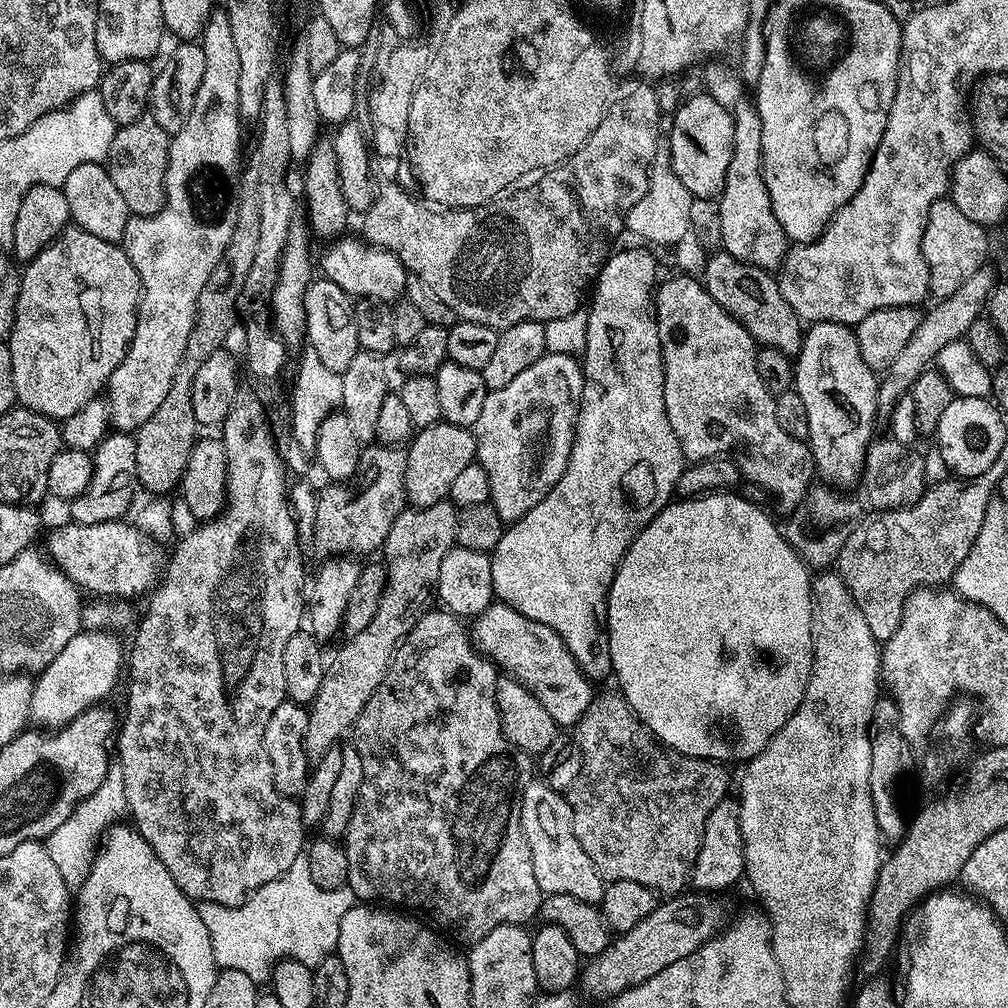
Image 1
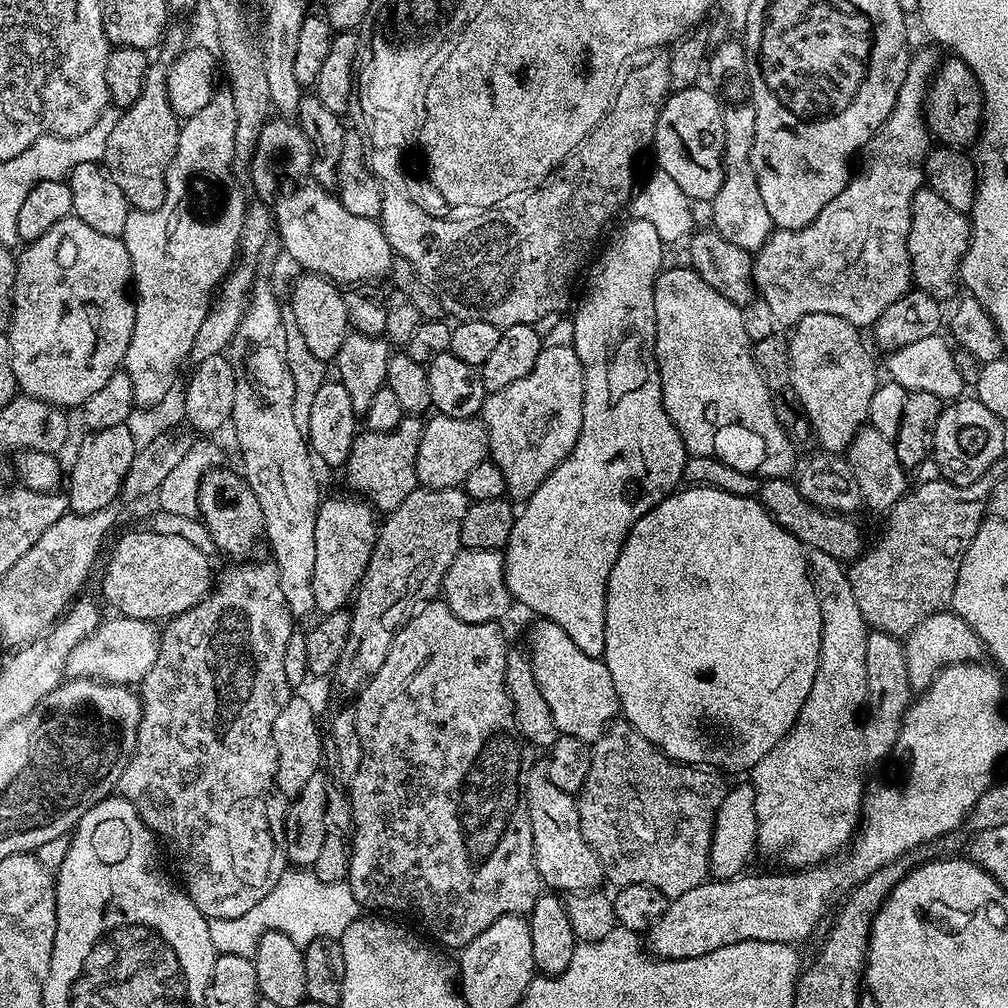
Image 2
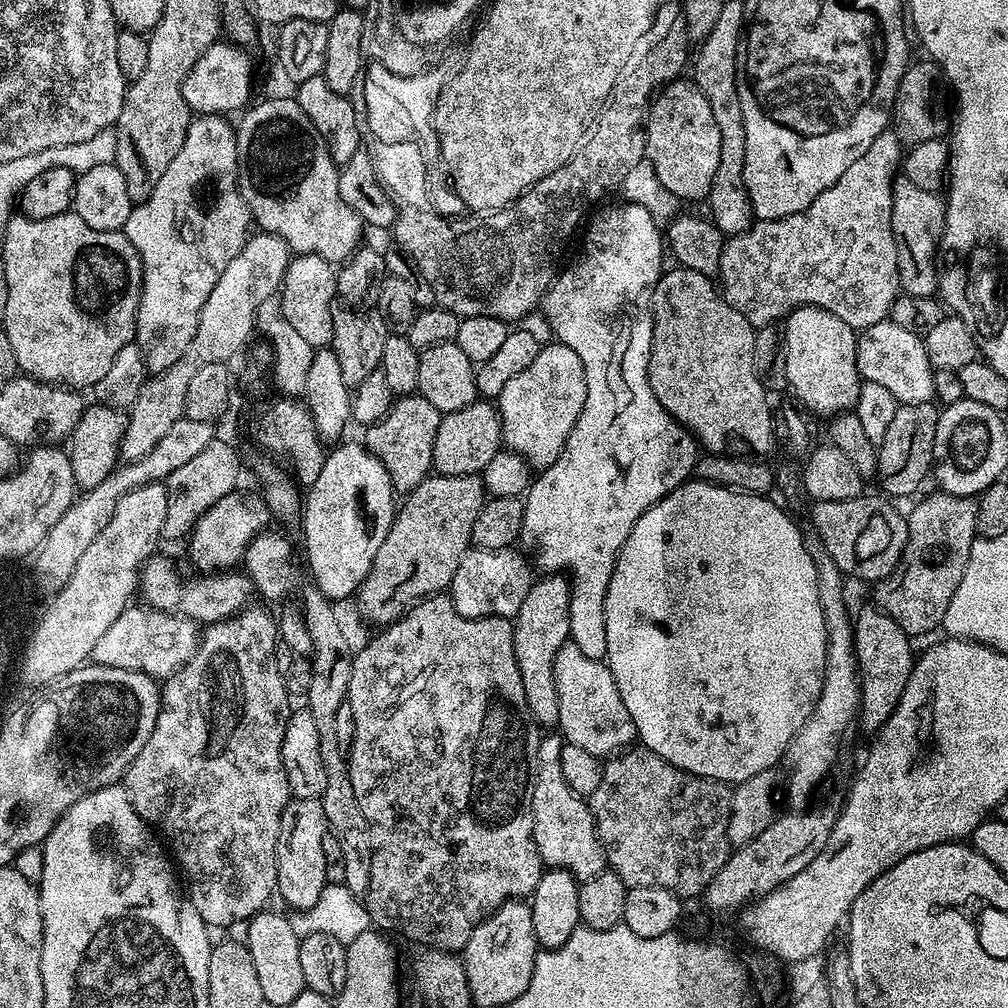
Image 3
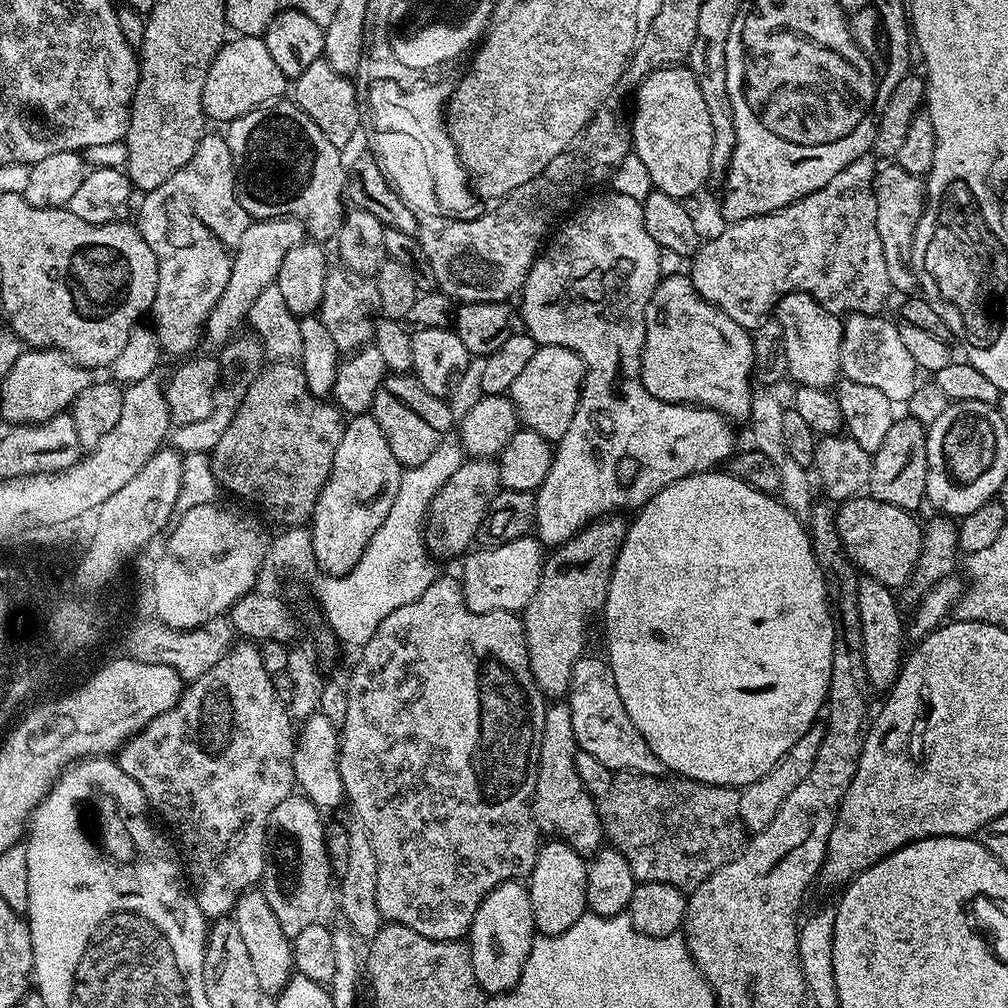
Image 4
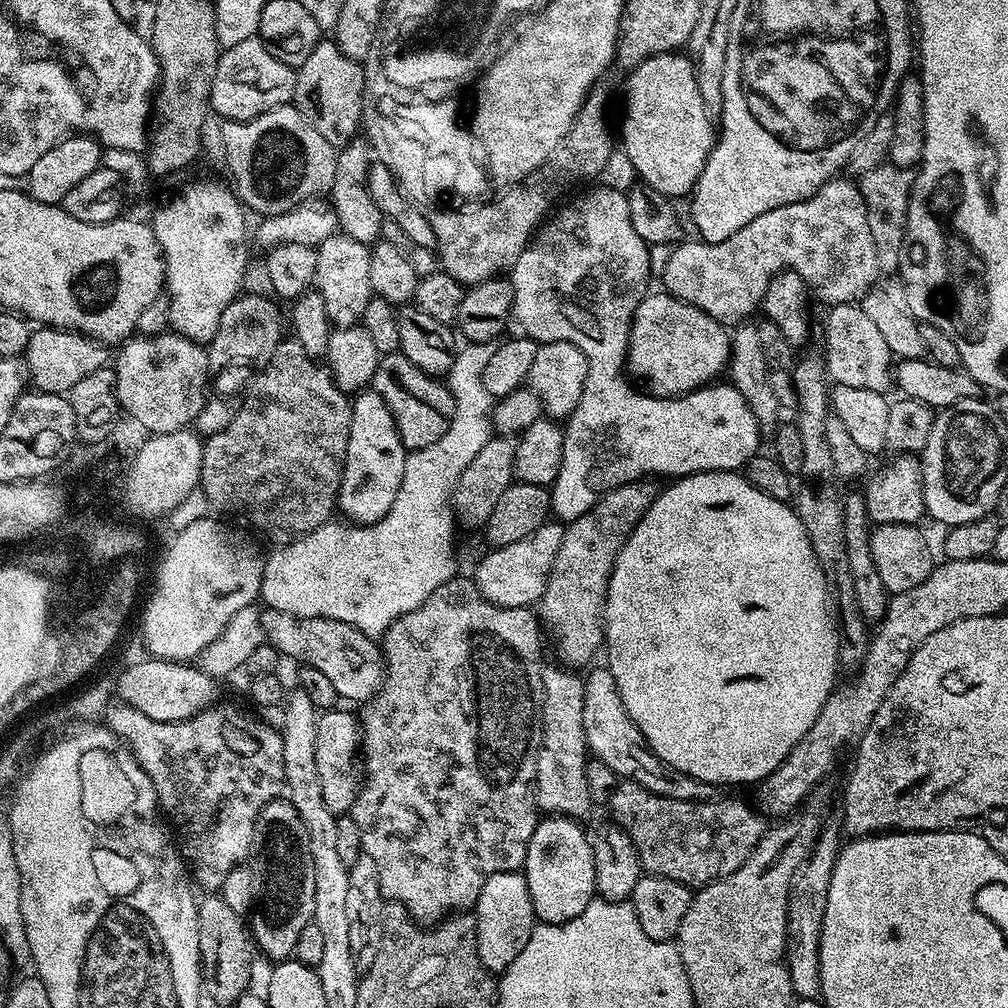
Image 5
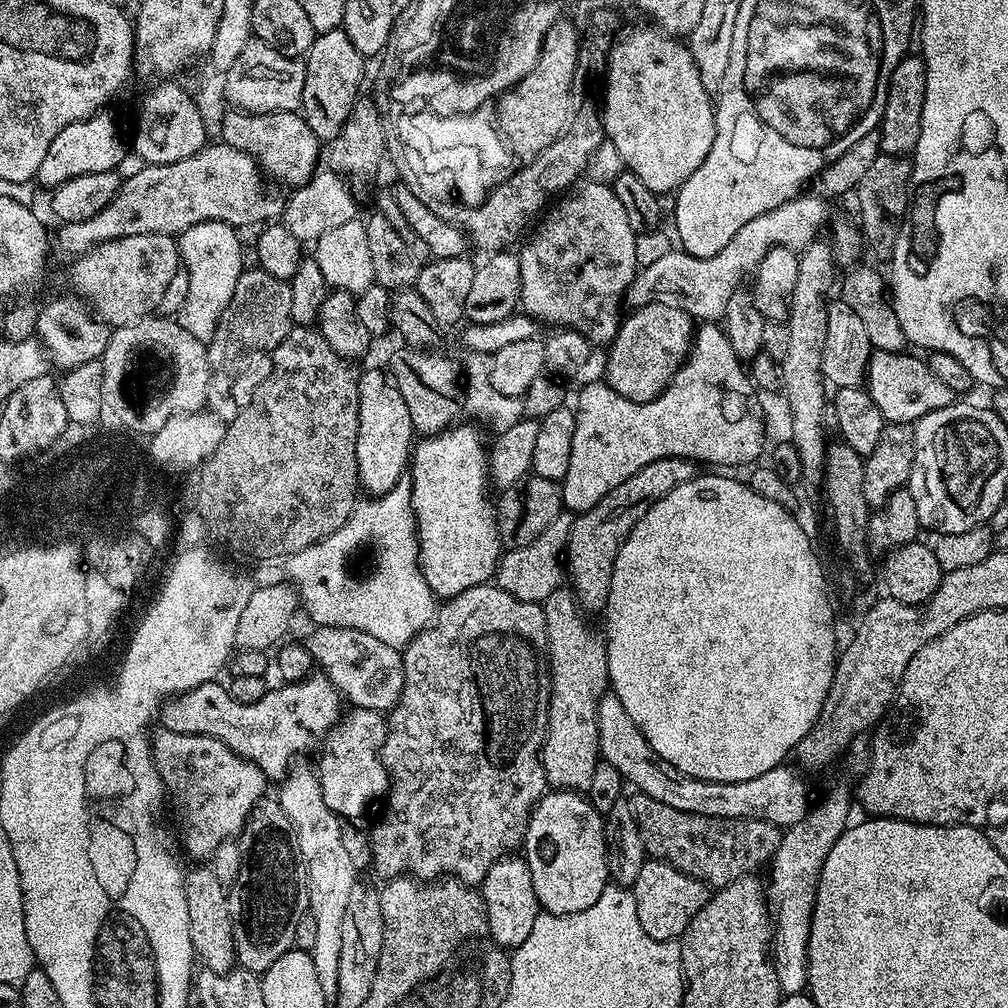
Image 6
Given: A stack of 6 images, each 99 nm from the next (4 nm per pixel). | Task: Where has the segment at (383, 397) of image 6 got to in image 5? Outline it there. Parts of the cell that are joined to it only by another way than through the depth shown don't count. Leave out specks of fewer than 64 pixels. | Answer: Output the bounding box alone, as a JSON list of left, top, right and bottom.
[339,390,405,525]

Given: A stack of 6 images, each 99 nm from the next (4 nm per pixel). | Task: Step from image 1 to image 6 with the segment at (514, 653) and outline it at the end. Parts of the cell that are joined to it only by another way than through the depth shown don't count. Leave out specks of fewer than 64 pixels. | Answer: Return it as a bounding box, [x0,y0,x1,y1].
[598,690,810,826]

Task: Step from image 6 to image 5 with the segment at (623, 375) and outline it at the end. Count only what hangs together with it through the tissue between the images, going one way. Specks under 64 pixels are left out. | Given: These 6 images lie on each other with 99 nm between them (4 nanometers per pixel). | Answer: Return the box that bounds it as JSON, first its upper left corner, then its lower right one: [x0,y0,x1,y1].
[627,290,730,398]

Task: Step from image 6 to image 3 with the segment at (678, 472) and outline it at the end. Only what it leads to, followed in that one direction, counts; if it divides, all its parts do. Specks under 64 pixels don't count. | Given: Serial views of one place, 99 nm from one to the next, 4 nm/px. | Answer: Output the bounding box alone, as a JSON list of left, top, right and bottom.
[512,574,572,730]

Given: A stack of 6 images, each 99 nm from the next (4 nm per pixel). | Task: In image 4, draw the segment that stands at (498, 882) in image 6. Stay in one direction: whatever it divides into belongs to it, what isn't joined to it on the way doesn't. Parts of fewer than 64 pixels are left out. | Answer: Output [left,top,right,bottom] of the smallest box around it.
[466,880,536,994]

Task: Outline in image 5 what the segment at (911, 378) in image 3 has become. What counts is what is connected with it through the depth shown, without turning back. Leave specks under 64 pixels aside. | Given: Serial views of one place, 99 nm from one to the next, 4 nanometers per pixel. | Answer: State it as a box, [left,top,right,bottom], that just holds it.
[822,303,894,393]

